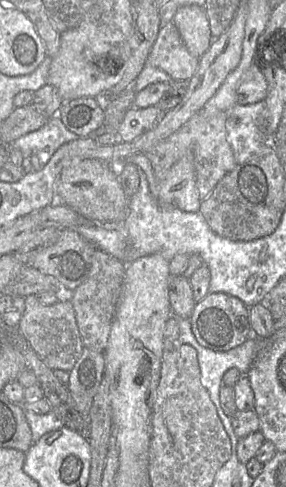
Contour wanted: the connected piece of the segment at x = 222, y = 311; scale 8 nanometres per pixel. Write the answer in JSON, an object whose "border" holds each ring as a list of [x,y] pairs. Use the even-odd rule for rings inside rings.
{"border":[[[209,293],[196,303],[190,316],[192,332],[202,346],[215,351],[228,351],[243,344],[252,335],[249,307],[226,293]]]}

